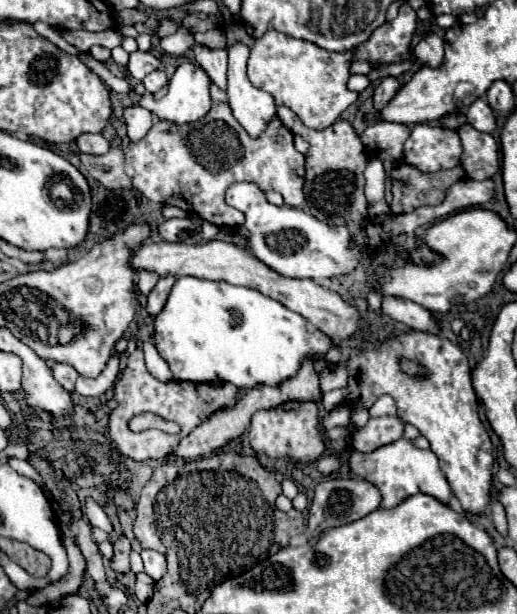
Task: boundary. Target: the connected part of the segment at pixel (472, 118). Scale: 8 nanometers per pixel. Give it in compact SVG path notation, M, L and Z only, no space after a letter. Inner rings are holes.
M477 98L469 108L467 108L467 122L479 130L479 132L493 132L495 130L495 112L491 106L485 102L485 98Z

